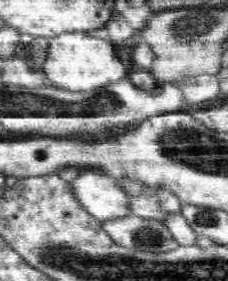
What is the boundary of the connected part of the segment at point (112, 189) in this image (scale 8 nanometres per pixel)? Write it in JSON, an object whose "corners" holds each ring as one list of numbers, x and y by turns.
{"corners":[[88,168,70,180,81,207,99,221,128,217,129,194,113,177,100,169]]}

